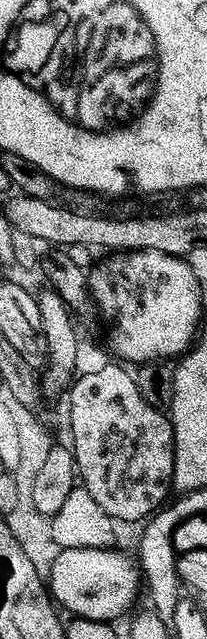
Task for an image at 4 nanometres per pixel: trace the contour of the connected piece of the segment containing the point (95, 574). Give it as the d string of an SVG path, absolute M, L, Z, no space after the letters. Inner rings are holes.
M116 547L106 549L60 549L57 557L52 561L52 566L46 573L46 588L52 601L65 614L73 618L85 617L91 621L115 622L115 617L120 617L136 601L140 589L142 593L141 566L135 560L128 558L127 552Z

